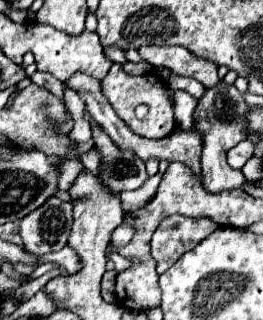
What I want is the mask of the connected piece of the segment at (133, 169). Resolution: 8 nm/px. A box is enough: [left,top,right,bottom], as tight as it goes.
[91,118,149,193]

